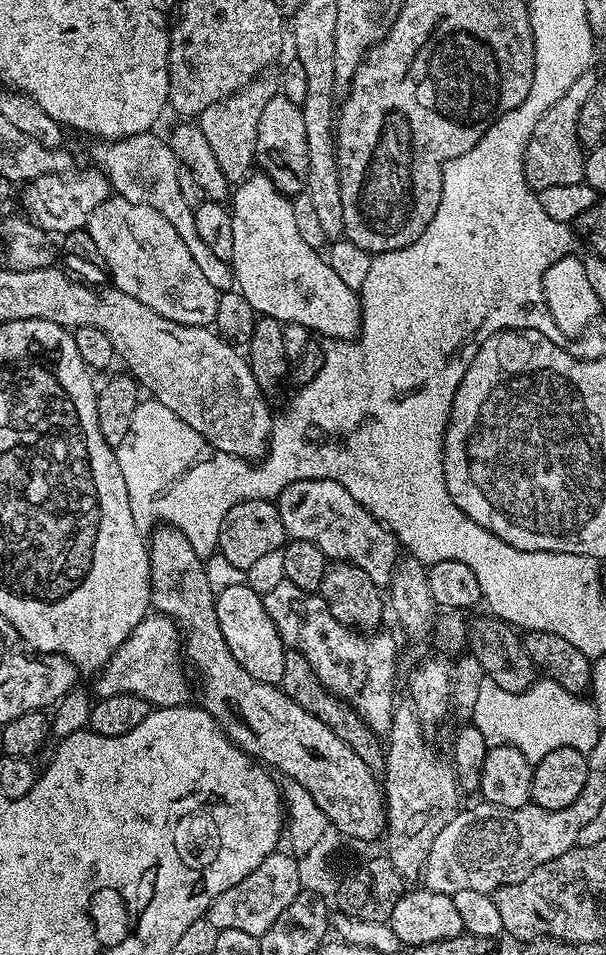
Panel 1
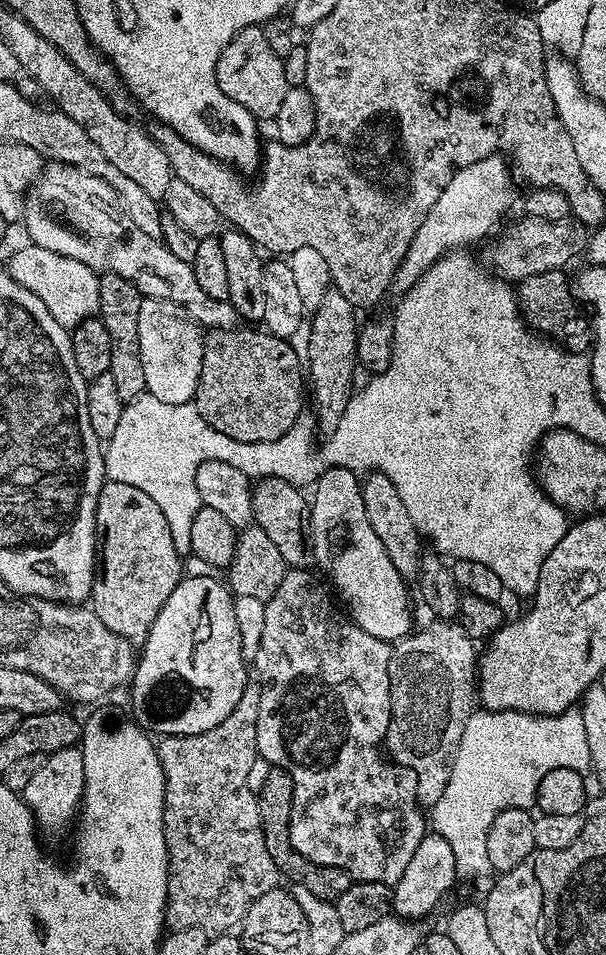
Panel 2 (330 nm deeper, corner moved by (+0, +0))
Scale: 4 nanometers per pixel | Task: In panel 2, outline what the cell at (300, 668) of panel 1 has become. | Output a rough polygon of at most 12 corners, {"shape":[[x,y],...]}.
{"shape":[[269,767],[258,787],[262,834],[281,877],[335,901],[354,883],[290,842],[292,779]]}

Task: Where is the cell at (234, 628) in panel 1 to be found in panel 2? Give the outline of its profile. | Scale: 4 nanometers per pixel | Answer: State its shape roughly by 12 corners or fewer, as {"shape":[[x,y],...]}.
{"shape":[[184,576],[139,649],[130,716],[163,738],[250,683],[227,583]]}

